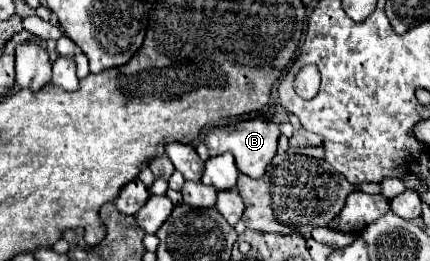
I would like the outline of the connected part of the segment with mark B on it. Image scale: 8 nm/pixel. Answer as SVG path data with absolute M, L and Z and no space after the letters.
M255 117L255 119L247 119L235 127L221 127L221 129L213 129L209 131L209 135L205 137L205 145L209 147L211 155L221 155L225 151L233 153L237 169L253 179L261 177L267 169L267 165L271 163L271 159L275 157L277 151L277 139L279 139L281 131L279 125L275 125L273 121Z

